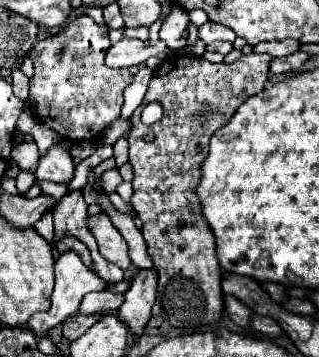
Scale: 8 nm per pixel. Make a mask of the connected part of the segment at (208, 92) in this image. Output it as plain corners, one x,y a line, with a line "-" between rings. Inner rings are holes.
250,54
242,56
234,64
212,64
204,58
192,56
170,56
156,70
148,84
148,92
144,96
144,106
150,102
160,102
164,106
164,116
160,122
146,126
140,122
140,112
132,114
132,128
128,134
130,142
130,164
134,168
134,196
132,208
142,220
142,234
148,246
148,254
158,270
158,296
160,304
174,328
194,330
208,328
208,324
216,324
222,314
222,270
216,260
214,250
214,234
210,232
200,202
194,194
196,184
200,180
200,164
208,154
208,142
214,130
224,126
234,110
250,96
264,90
264,84
270,74
270,54
-
154,132
154,140
146,142
144,136

